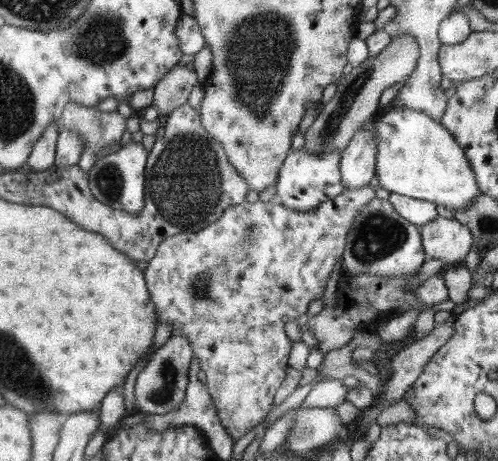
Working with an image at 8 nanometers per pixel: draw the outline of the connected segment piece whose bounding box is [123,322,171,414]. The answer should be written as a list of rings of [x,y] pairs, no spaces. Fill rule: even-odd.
[[[163,322],[163,324],[155,326],[153,344],[151,344],[149,350],[145,352],[145,356],[139,358],[139,362],[137,362],[137,364],[129,370],[129,374],[125,376],[125,384],[123,384],[123,406],[125,406],[127,414],[133,414],[133,412],[135,412],[135,396],[133,396],[135,386],[133,386],[133,384],[135,384],[135,380],[137,380],[137,374],[145,368],[145,364],[147,364],[149,358],[151,358],[151,354],[153,354],[157,348],[161,348],[169,338],[171,338],[171,324],[169,324],[169,322]]]

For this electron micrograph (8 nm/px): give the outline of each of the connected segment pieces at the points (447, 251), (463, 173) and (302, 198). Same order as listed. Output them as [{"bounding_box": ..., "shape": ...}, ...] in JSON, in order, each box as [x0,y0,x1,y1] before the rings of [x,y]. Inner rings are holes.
[{"bounding_box":[419,216,473,266],"shape":[[[437,216],[429,224],[421,226],[419,232],[421,232],[421,246],[427,258],[439,258],[447,266],[465,262],[473,236],[469,228],[465,228],[457,220]]]},{"bounding_box":[375,108,481,210],"shape":[[[395,108],[375,120],[375,176],[379,188],[389,194],[411,196],[433,204],[443,204],[445,210],[465,210],[481,192],[477,190],[475,174],[457,146],[451,132],[431,116],[411,110]]]},{"bounding_box":[275,150,345,212],"shape":[[[305,150],[289,152],[283,164],[279,166],[279,176],[275,182],[275,196],[279,196],[283,208],[293,212],[313,212],[319,204],[337,198],[345,190],[341,186],[339,160],[341,160],[341,152],[329,152],[321,156],[307,154]]]}]

